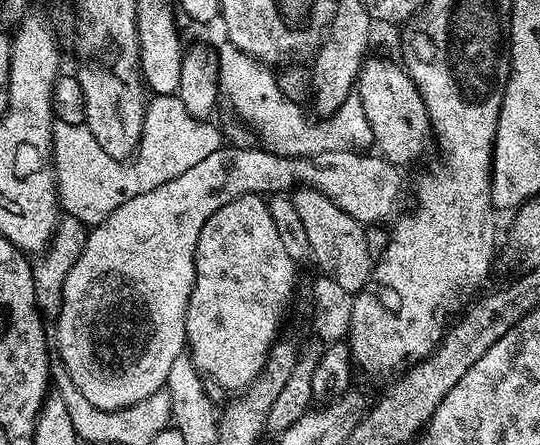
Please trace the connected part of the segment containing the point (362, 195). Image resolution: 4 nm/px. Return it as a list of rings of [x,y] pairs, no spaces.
[[[224,146],[217,149],[213,154],[209,154],[209,158],[203,159],[202,162],[197,162],[197,166],[185,170],[185,174],[180,174],[178,178],[173,178],[173,182],[164,182],[162,186],[157,186],[157,190],[148,190],[146,194],[137,194],[137,198],[125,202],[125,206],[117,206],[117,210],[113,210],[113,214],[109,214],[109,218],[105,218],[105,222],[94,225],[88,231],[87,241],[83,244],[83,249],[77,258],[77,262],[73,262],[69,274],[63,279],[63,301],[59,307],[58,316],[54,317],[53,320],[53,324],[55,324],[55,332],[53,328],[53,344],[54,347],[55,344],[59,347],[59,356],[57,352],[58,363],[65,366],[69,378],[73,378],[73,386],[77,386],[77,390],[81,390],[81,394],[88,402],[93,402],[93,406],[112,412],[118,408],[133,406],[137,402],[141,402],[145,398],[149,398],[153,394],[166,389],[169,370],[173,367],[175,359],[184,355],[187,343],[185,318],[187,317],[187,307],[189,306],[189,294],[193,290],[193,282],[195,281],[197,238],[201,238],[201,226],[205,226],[205,222],[209,222],[209,218],[213,218],[213,214],[217,214],[217,210],[221,210],[221,206],[225,206],[242,196],[283,194],[288,190],[294,190],[302,186],[315,188],[321,194],[325,194],[325,198],[332,200],[337,207],[345,210],[345,214],[349,214],[364,226],[379,224],[382,220],[387,219],[387,221],[390,221],[400,211],[400,209],[398,210],[399,203],[403,200],[403,180],[399,177],[400,169],[384,160],[382,155],[366,156],[368,153],[363,150],[333,150],[331,153],[317,154],[314,158],[305,156],[288,157],[268,152],[262,146],[254,147],[230,148],[230,146]]]

